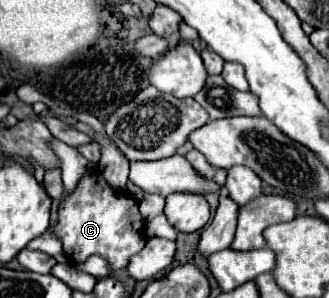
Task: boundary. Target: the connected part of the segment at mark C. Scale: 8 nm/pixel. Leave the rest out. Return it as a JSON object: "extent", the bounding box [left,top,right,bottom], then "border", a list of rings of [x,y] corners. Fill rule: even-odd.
{"extent":[54,173,144,269],"border":[[[92,173],[80,181],[76,191],[60,201],[58,225],[54,227],[56,237],[62,241],[64,255],[72,263],[84,263],[90,255],[98,253],[108,259],[112,269],[124,269],[130,263],[130,257],[144,247],[144,221],[138,213],[138,203],[132,197],[118,195],[100,173]]]}

